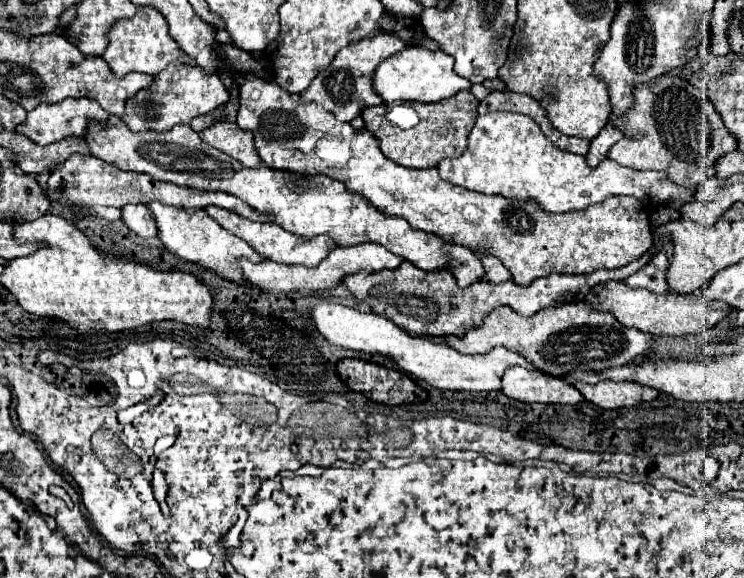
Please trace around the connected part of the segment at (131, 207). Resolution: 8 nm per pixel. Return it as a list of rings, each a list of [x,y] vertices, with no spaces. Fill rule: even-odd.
[[[126,204],[122,208],[122,222],[128,226],[130,232],[134,232],[142,238],[156,236],[154,216],[150,214],[146,204]]]

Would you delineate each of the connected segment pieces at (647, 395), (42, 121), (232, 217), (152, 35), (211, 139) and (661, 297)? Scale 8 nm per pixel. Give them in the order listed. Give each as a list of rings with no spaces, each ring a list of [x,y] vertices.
[[[602,380],[598,384],[586,384],[586,382],[574,382],[574,388],[582,392],[582,396],[606,410],[634,406],[638,402],[654,400],[658,396],[656,388],[638,384],[638,382],[616,382],[616,380]]]
[[[66,98],[56,104],[42,104],[36,110],[28,112],[26,120],[16,128],[16,132],[28,136],[30,140],[34,140],[38,144],[52,144],[66,136],[84,136],[88,120],[106,122],[106,118],[108,118],[108,112],[104,108],[100,108],[98,102],[94,102],[90,98]]]
[[[206,206],[206,212],[208,216],[212,216],[222,228],[230,230],[232,234],[236,234],[238,238],[246,240],[258,254],[262,254],[264,258],[272,260],[272,262],[278,262],[278,264],[296,264],[296,266],[318,266],[326,254],[330,250],[334,250],[334,244],[330,242],[330,238],[326,236],[318,236],[318,238],[312,238],[312,240],[304,240],[304,238],[298,238],[290,232],[286,232],[282,226],[278,226],[276,222],[252,222],[232,210],[226,210],[226,208],[218,208],[218,206]]]
[[[140,6],[132,18],[114,22],[106,36],[108,36],[108,46],[102,54],[102,60],[106,60],[106,64],[110,66],[110,70],[116,76],[124,76],[130,72],[146,72],[146,74],[156,76],[170,64],[174,64],[174,66],[178,66],[178,64],[194,66],[196,64],[184,50],[180,50],[176,40],[168,34],[164,16],[158,10],[154,10],[152,6]]]
[[[216,122],[214,126],[202,130],[200,136],[208,146],[236,158],[244,166],[254,168],[262,162],[254,148],[254,136],[250,132],[240,130],[234,122]]]
[[[604,282],[594,286],[586,298],[584,298],[594,310],[604,310],[610,312],[622,322],[624,326],[638,328],[642,332],[650,334],[668,334],[668,336],[684,336],[684,334],[698,334],[704,332],[712,326],[716,326],[720,320],[726,318],[728,306],[726,302],[718,300],[706,300],[706,298],[696,298],[694,294],[688,296],[678,296],[674,292],[670,294],[656,294],[644,288],[628,288],[622,282]]]

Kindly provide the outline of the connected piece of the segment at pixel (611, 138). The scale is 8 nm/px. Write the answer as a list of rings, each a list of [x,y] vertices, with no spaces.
[[[606,124],[590,144],[590,152],[586,154],[587,164],[592,168],[598,166],[600,160],[606,158],[606,150],[610,150],[610,146],[614,142],[618,142],[618,138],[622,138],[622,132],[614,130],[614,126]]]

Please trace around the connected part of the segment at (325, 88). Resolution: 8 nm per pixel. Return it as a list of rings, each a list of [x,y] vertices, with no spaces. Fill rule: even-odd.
[[[380,34],[378,38],[366,38],[362,42],[352,42],[350,46],[342,48],[332,64],[326,70],[320,70],[320,74],[314,78],[314,82],[300,92],[300,98],[304,102],[318,102],[326,110],[330,110],[338,120],[350,122],[356,118],[364,108],[382,104],[378,100],[378,94],[374,94],[374,88],[370,86],[370,78],[374,72],[374,66],[382,60],[386,60],[390,54],[396,54],[404,50],[408,44],[398,38],[396,34]]]

